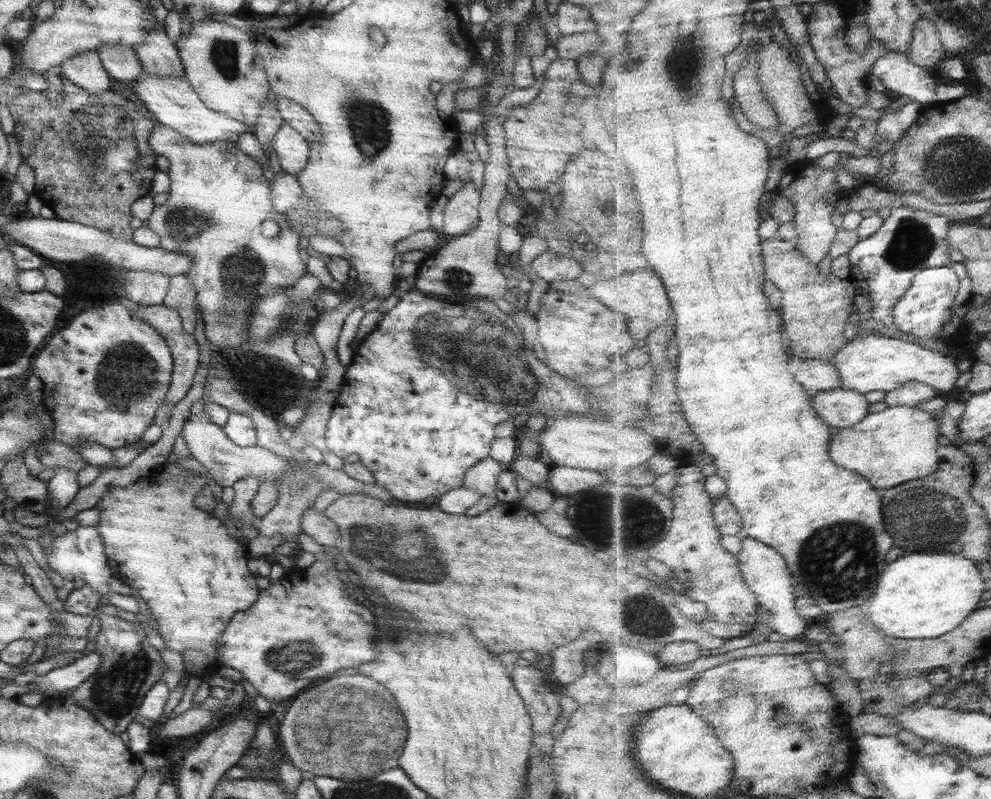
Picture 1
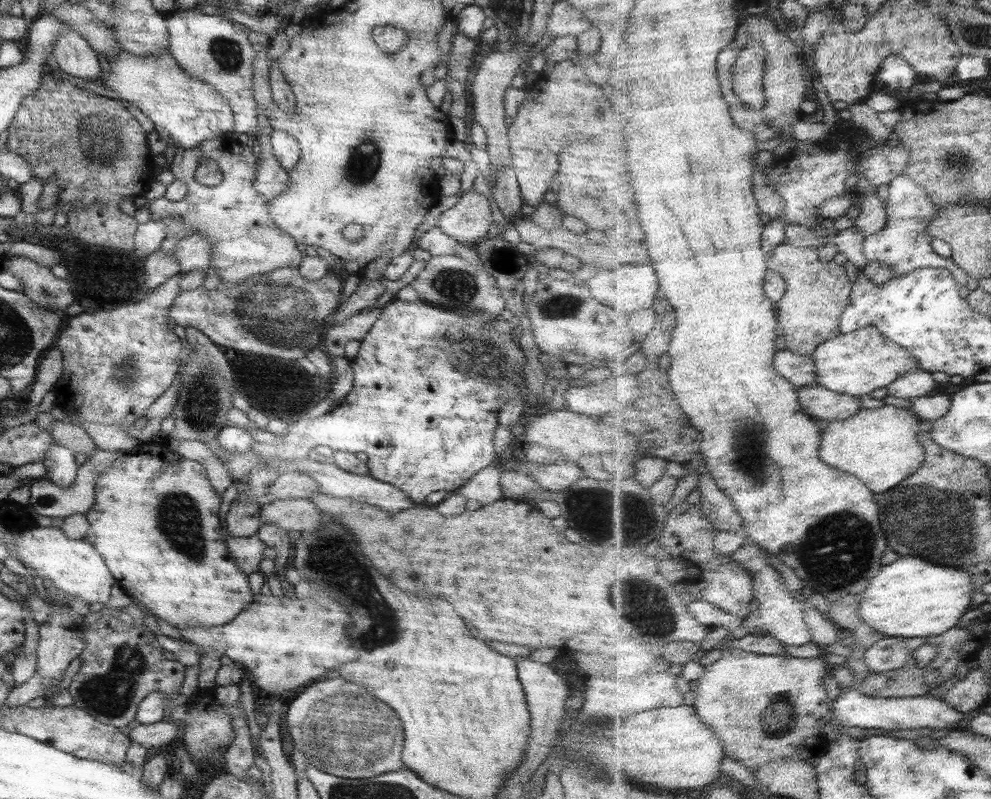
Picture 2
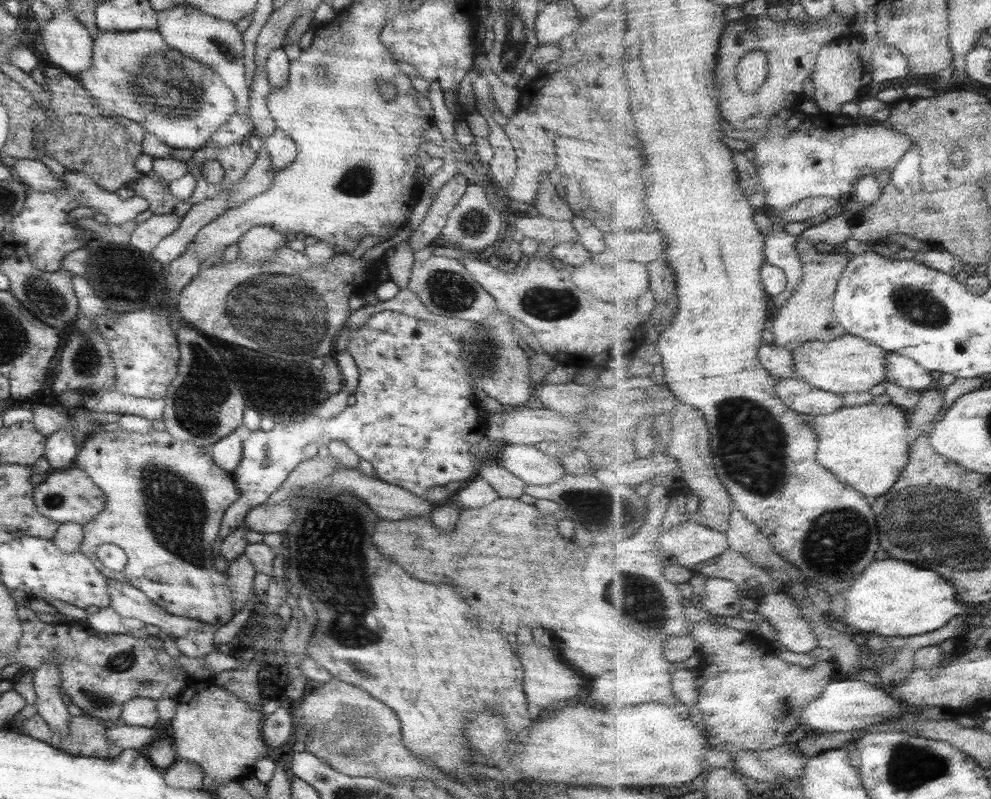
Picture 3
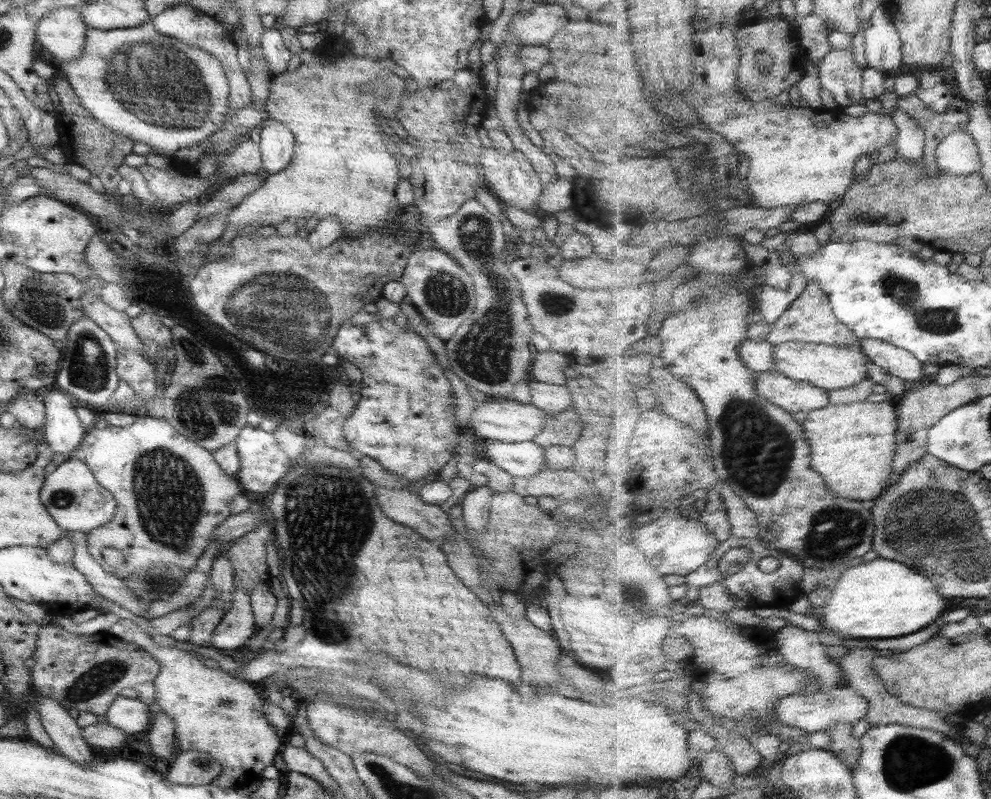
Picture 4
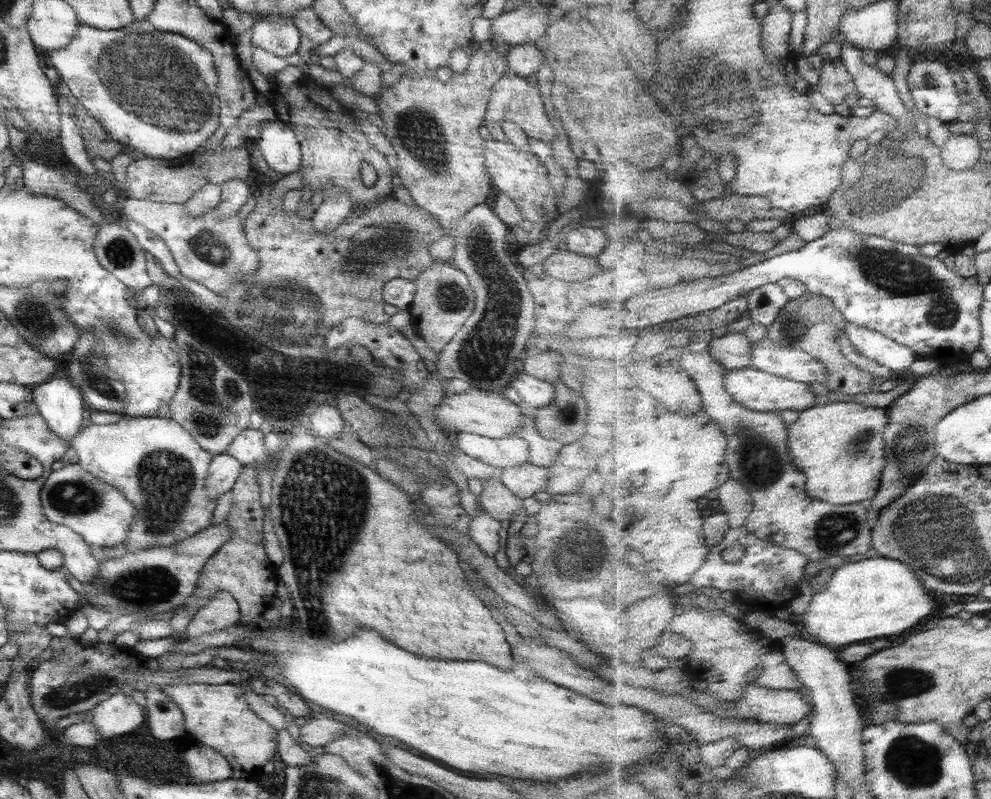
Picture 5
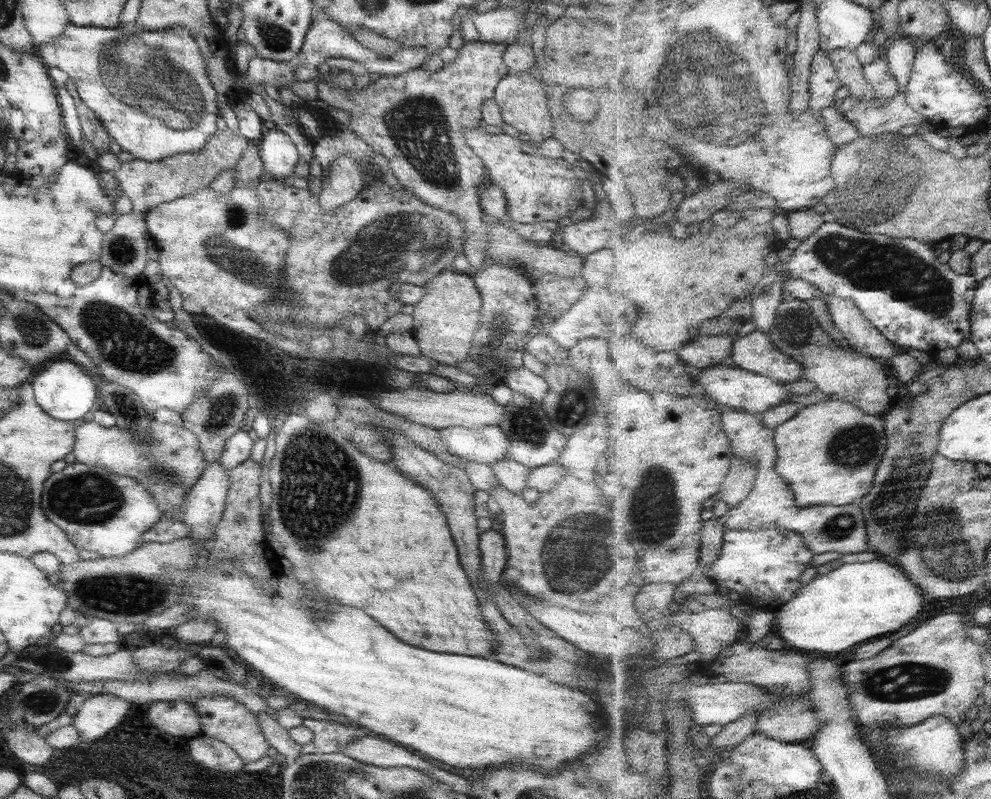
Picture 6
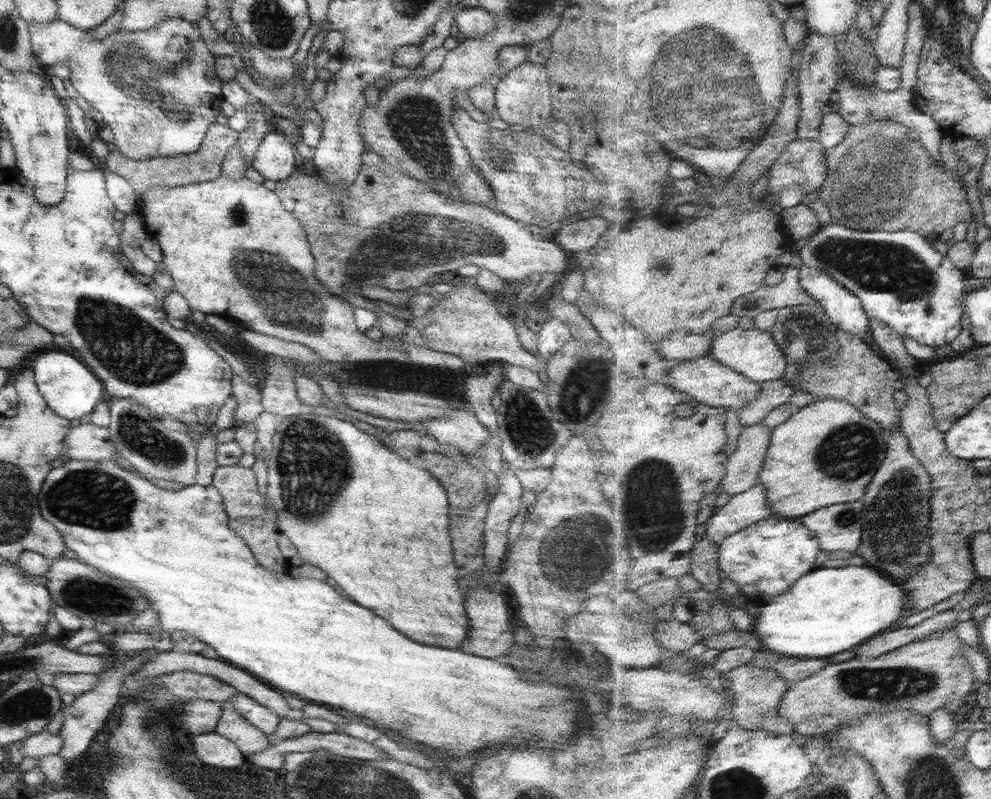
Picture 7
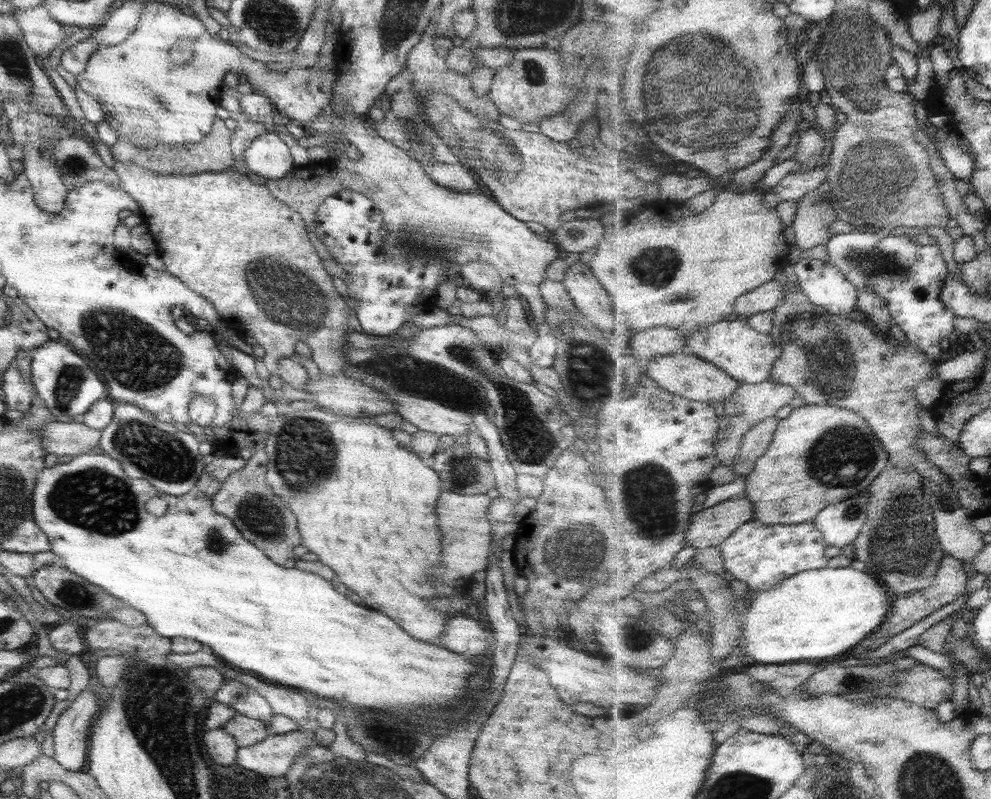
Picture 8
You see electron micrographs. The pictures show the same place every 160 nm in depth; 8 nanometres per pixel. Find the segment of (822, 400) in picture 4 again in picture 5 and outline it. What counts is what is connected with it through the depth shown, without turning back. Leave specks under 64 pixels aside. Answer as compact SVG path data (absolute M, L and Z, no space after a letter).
M747 367L741 369L731 369L725 377L727 390L744 407L761 412L775 412L780 410L804 411L813 408L817 393L813 390L810 383L795 382L774 374L766 373L756 368Z

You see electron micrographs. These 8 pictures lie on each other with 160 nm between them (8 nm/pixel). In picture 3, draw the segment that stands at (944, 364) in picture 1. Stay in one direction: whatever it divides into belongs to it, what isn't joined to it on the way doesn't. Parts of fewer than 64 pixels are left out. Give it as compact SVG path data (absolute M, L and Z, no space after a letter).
M845 333L831 342L813 341L793 350L795 368L792 377L808 382L821 390L845 395L867 392L877 384L883 384L888 376L886 351L877 343L863 337Z

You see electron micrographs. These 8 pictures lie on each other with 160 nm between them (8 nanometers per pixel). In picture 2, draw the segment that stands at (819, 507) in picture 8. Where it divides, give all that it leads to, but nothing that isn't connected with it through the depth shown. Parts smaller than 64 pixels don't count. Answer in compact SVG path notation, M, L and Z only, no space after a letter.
M885 405L881 408L862 408L855 416L845 420L829 421L822 429L820 458L829 466L855 474L863 480L873 492L887 492L904 482L909 476L916 474L925 463L925 448L920 444L920 432L926 423L912 410Z

